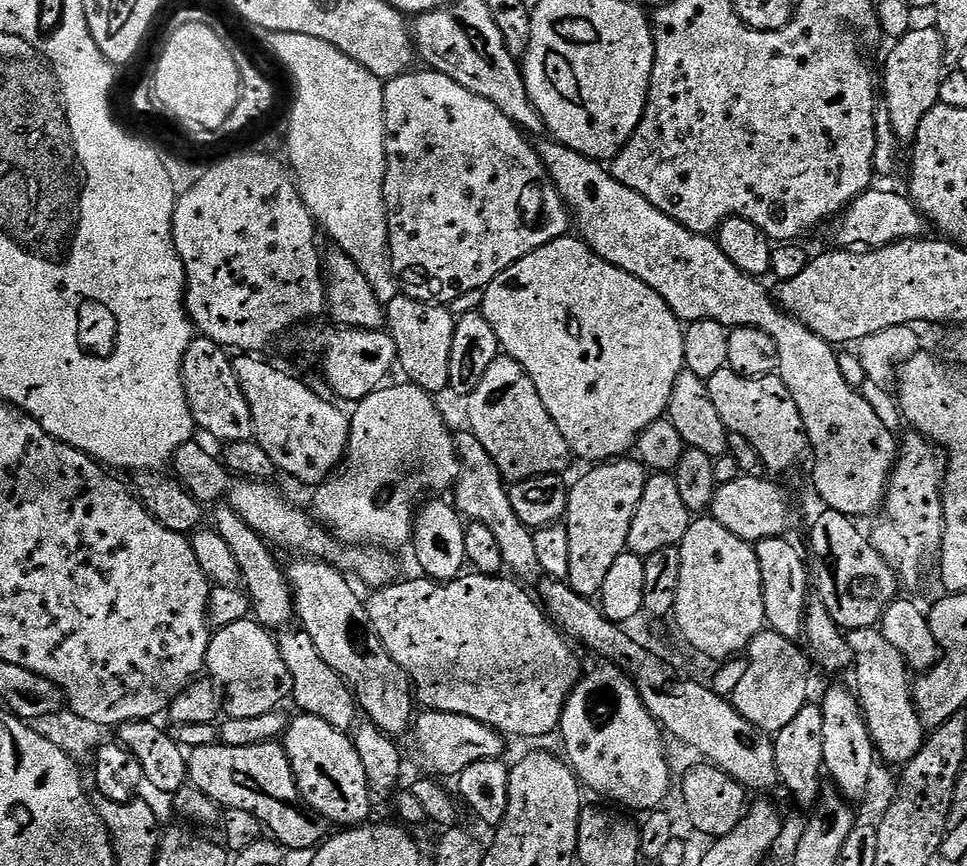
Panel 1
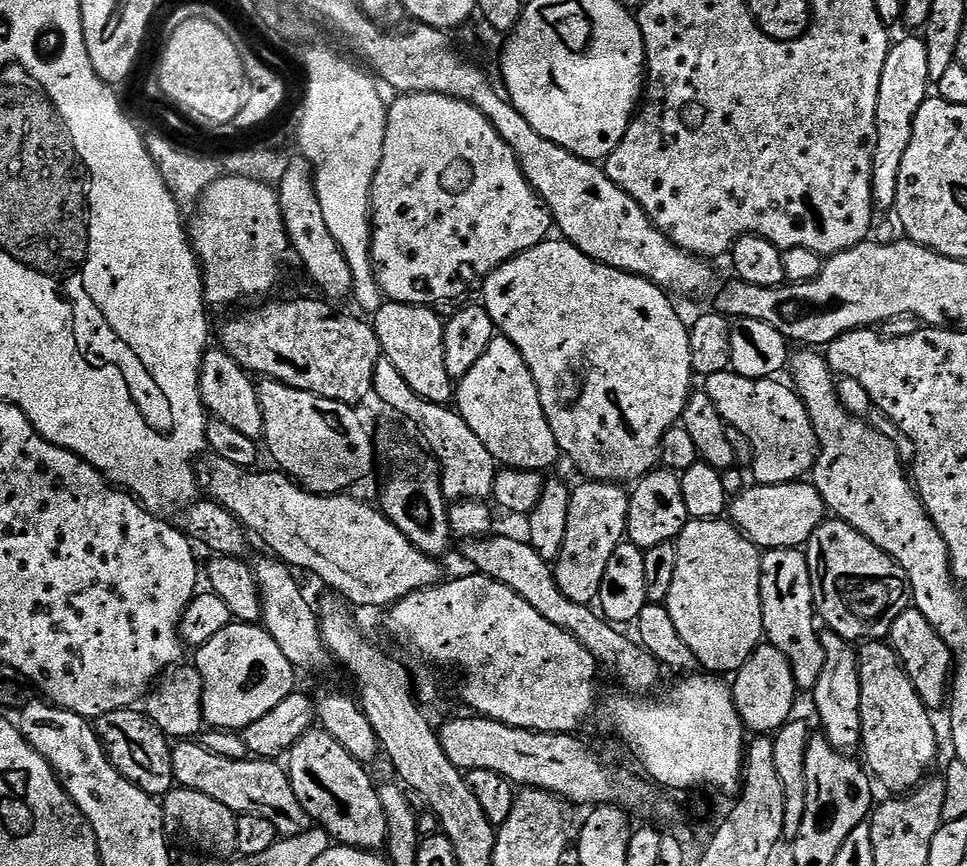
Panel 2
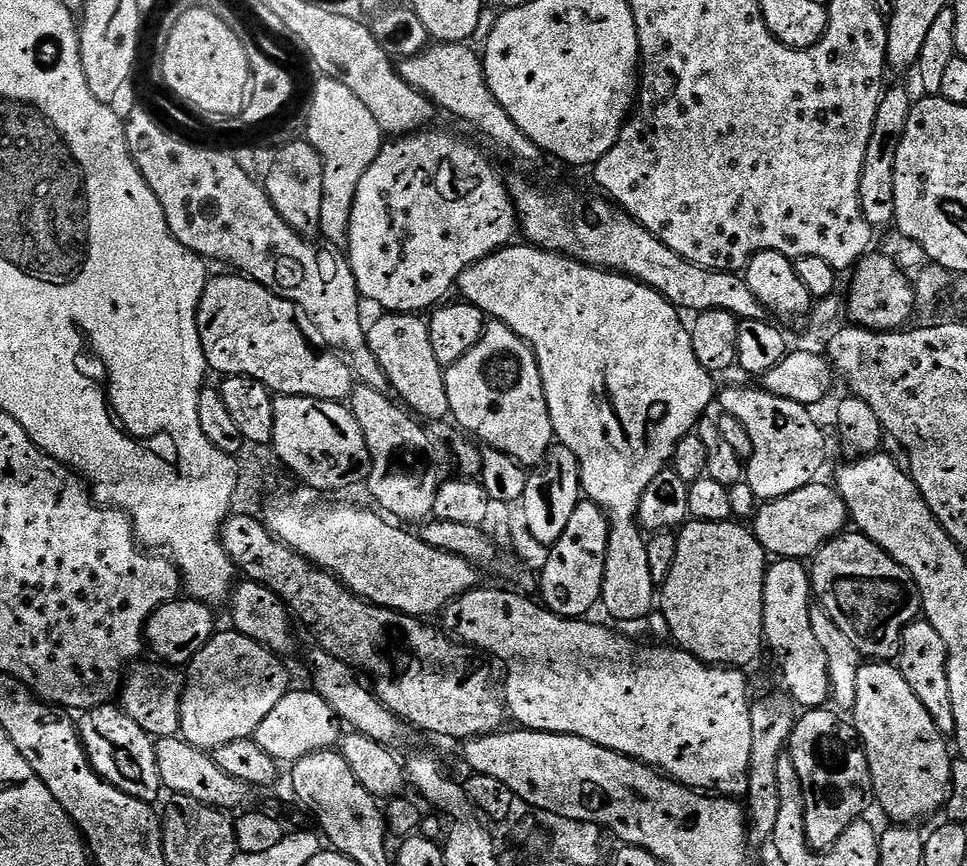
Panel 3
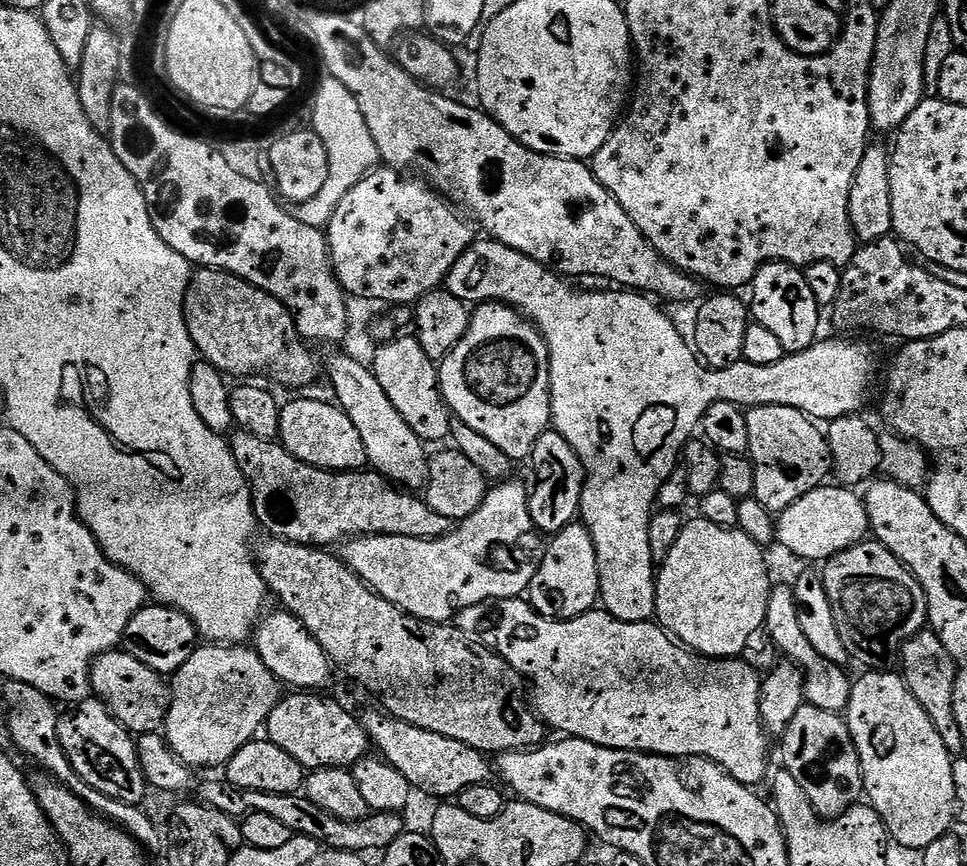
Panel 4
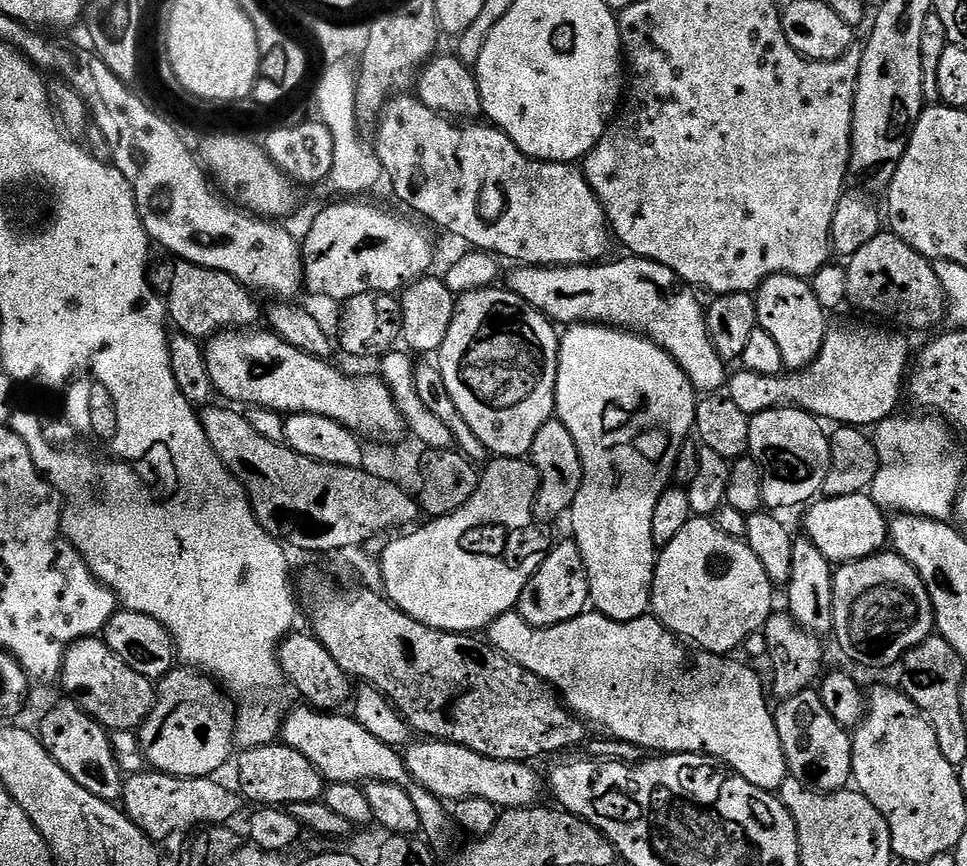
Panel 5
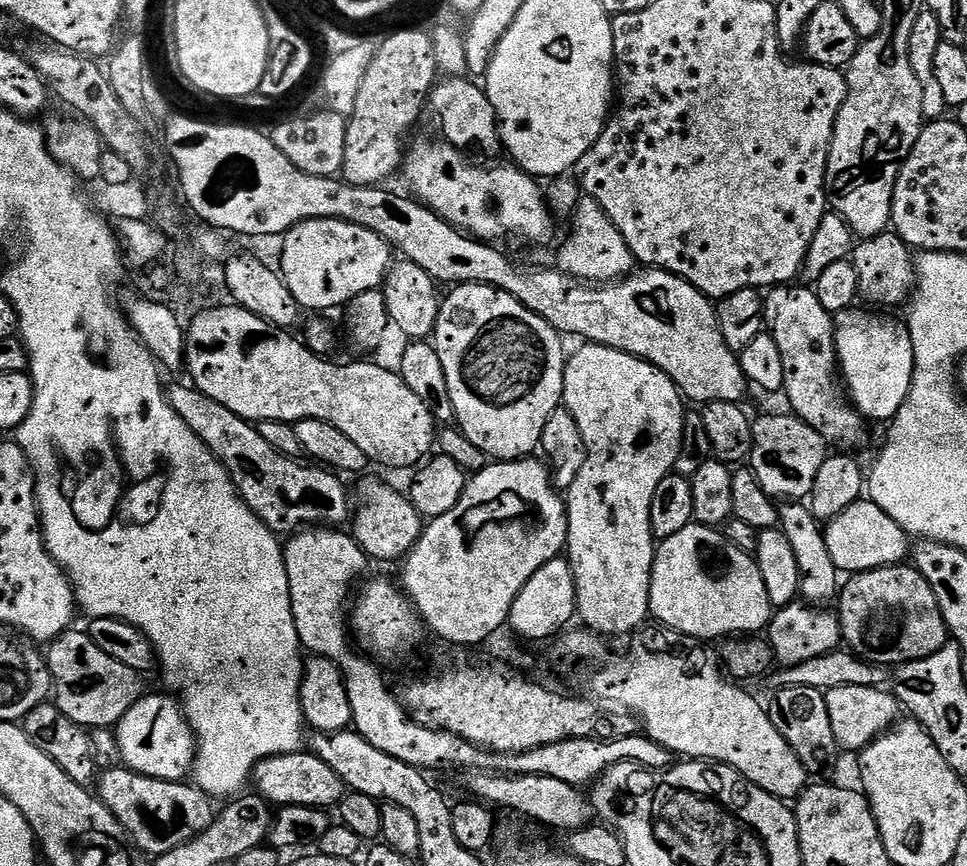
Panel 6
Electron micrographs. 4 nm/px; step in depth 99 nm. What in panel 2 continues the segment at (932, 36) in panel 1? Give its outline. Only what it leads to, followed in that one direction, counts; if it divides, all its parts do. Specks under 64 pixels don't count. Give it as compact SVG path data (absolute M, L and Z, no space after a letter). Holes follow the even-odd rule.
M919 35L908 36L891 45L888 49L886 66L882 66L882 86L878 86L878 110L876 111L876 149L872 167L872 202L877 209L895 209L898 198L898 174L902 170L902 157L910 147L910 138L914 134L914 118L922 102L930 96L930 69L928 67L926 46Z

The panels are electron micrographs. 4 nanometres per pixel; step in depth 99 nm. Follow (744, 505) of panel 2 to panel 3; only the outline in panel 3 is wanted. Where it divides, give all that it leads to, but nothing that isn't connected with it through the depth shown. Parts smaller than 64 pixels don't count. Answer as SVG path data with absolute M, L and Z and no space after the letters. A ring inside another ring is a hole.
M813 482L794 494L761 503L756 509L754 535L765 553L785 560L803 561L816 555L828 540L845 531L849 523L848 505L831 483ZM845 523L845 524L844 524Z

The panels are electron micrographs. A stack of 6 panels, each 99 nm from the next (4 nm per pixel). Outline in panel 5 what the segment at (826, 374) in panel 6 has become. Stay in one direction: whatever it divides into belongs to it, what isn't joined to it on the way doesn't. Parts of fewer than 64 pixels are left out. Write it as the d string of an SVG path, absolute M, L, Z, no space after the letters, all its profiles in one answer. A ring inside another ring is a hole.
M780 272L766 278L754 293L756 323L778 346L785 369L799 370L808 367L822 350L824 335L830 327L824 321L826 309L818 302L811 283L807 279Z

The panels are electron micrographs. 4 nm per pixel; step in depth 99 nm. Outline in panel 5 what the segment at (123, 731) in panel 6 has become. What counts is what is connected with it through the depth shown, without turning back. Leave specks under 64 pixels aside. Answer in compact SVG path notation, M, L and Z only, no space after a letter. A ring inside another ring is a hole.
M187 666L173 667L158 681L156 705L138 729L144 759L155 771L182 778L209 778L233 755L236 714L231 699L220 697L211 675Z

